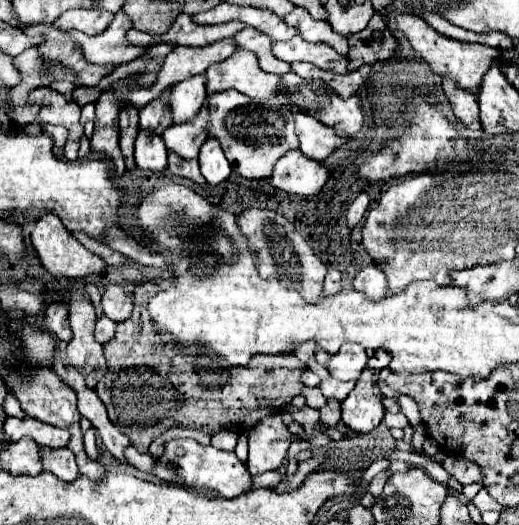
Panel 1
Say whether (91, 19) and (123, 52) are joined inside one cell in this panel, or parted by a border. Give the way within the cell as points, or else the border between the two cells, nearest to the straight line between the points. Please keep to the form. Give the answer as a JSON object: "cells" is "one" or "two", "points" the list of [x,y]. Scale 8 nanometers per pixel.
{"cells":"two","points":[[68,31],[77,30],[90,36],[101,34],[113,22],[114,14]]}

